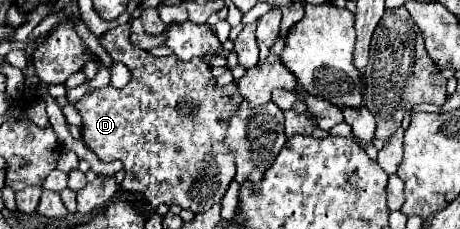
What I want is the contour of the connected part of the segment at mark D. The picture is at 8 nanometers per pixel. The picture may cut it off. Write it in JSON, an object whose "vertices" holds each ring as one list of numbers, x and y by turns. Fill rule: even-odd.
{"vertices":[[129,25,105,31,103,35,99,35,99,43,115,61,127,65,127,69,131,71,131,81,123,89,115,89,111,85,103,89,93,89,75,103,83,117,81,137,85,145,105,163,113,159,123,161,123,189,143,193,143,197,153,207,159,207,161,203,177,203,183,209,201,213,219,203,231,179,235,177,235,157,229,153,223,139,229,115,243,101,241,93,237,89,217,89,211,67,203,59,157,59,149,51,133,47,129,43]]}

